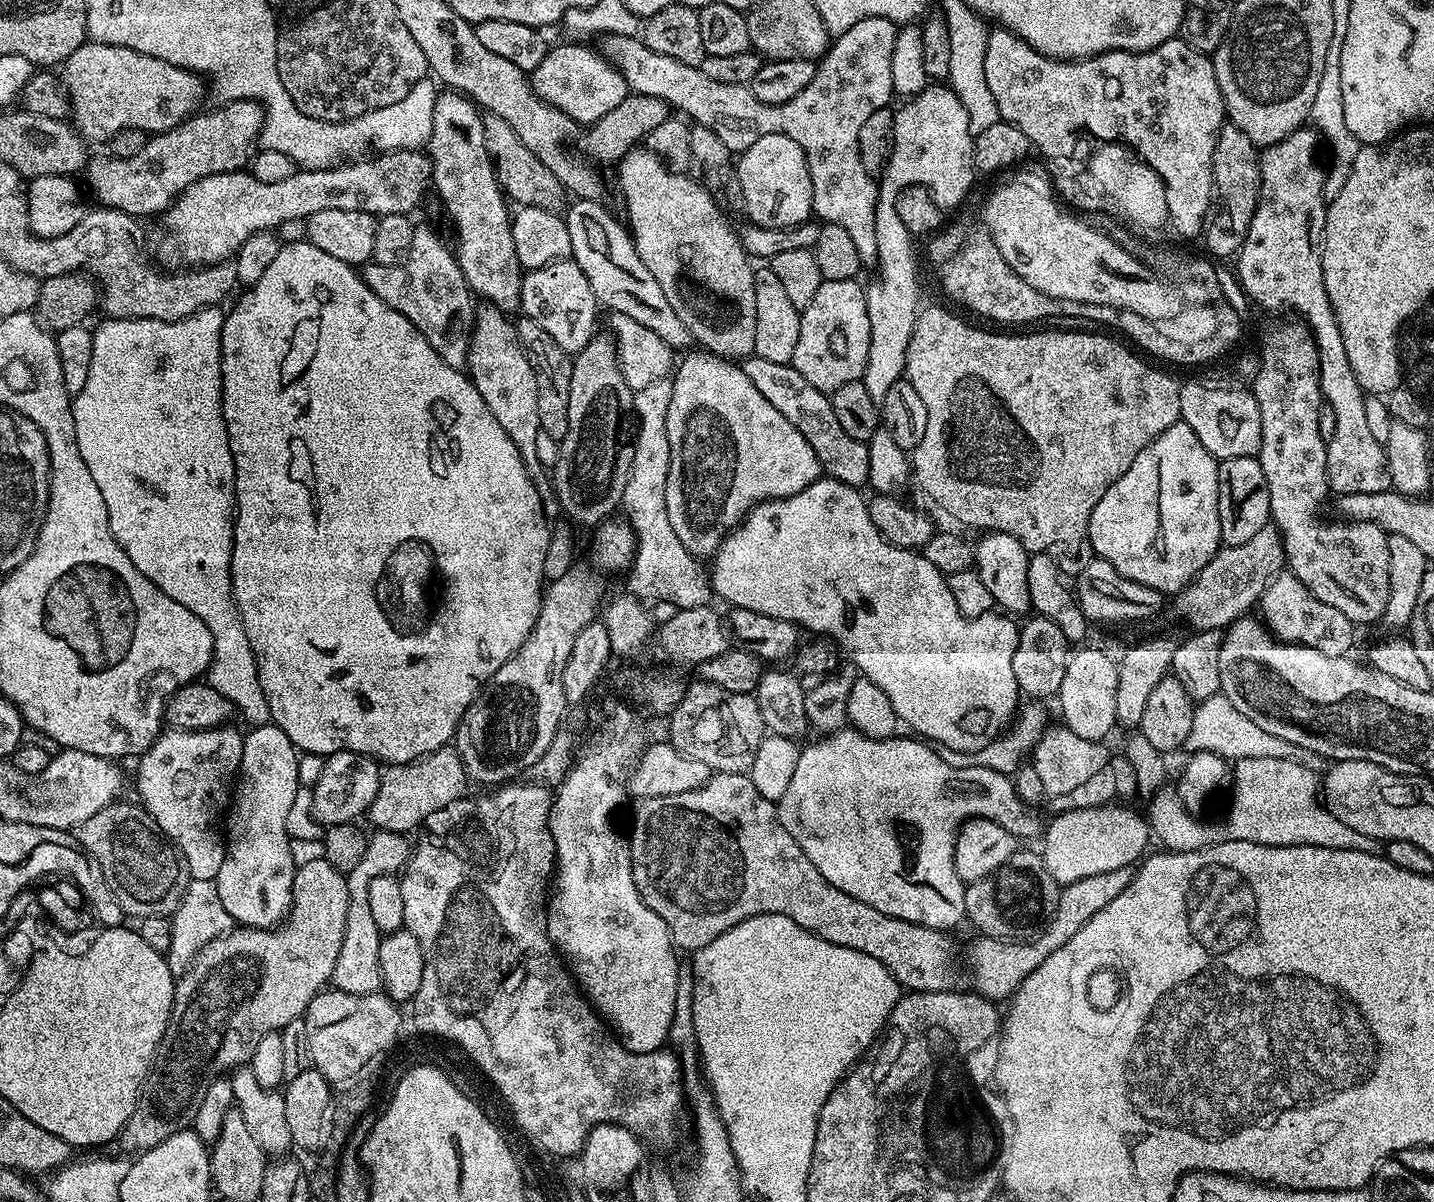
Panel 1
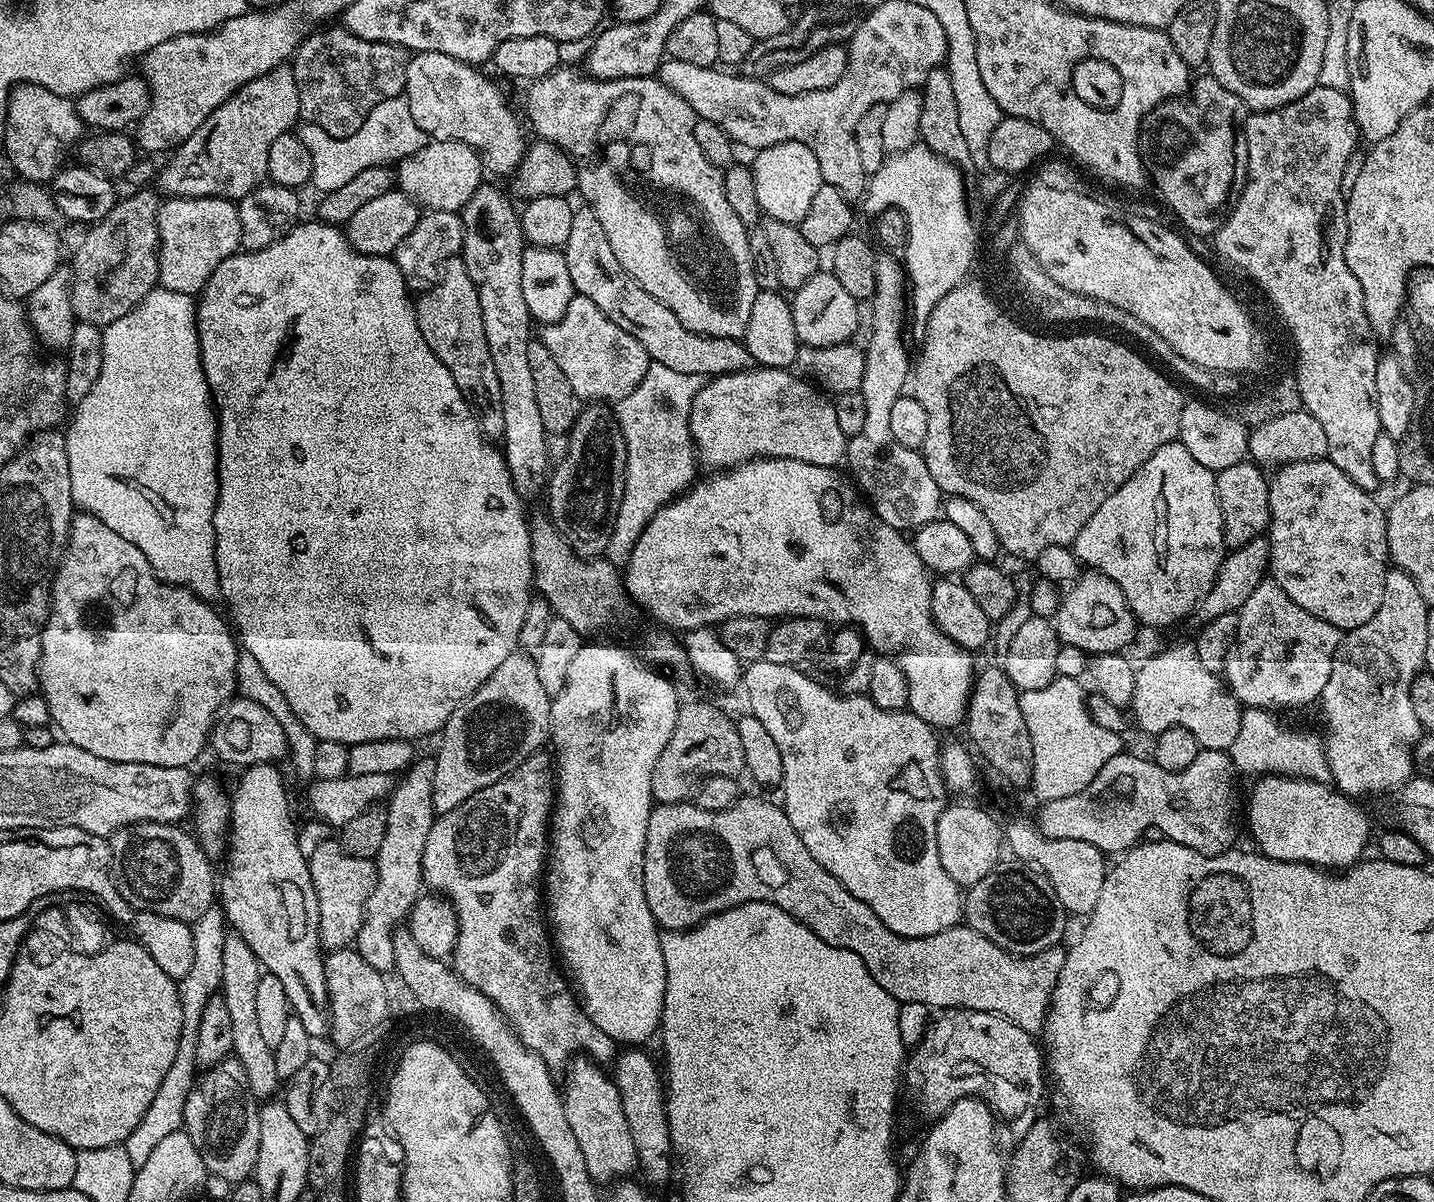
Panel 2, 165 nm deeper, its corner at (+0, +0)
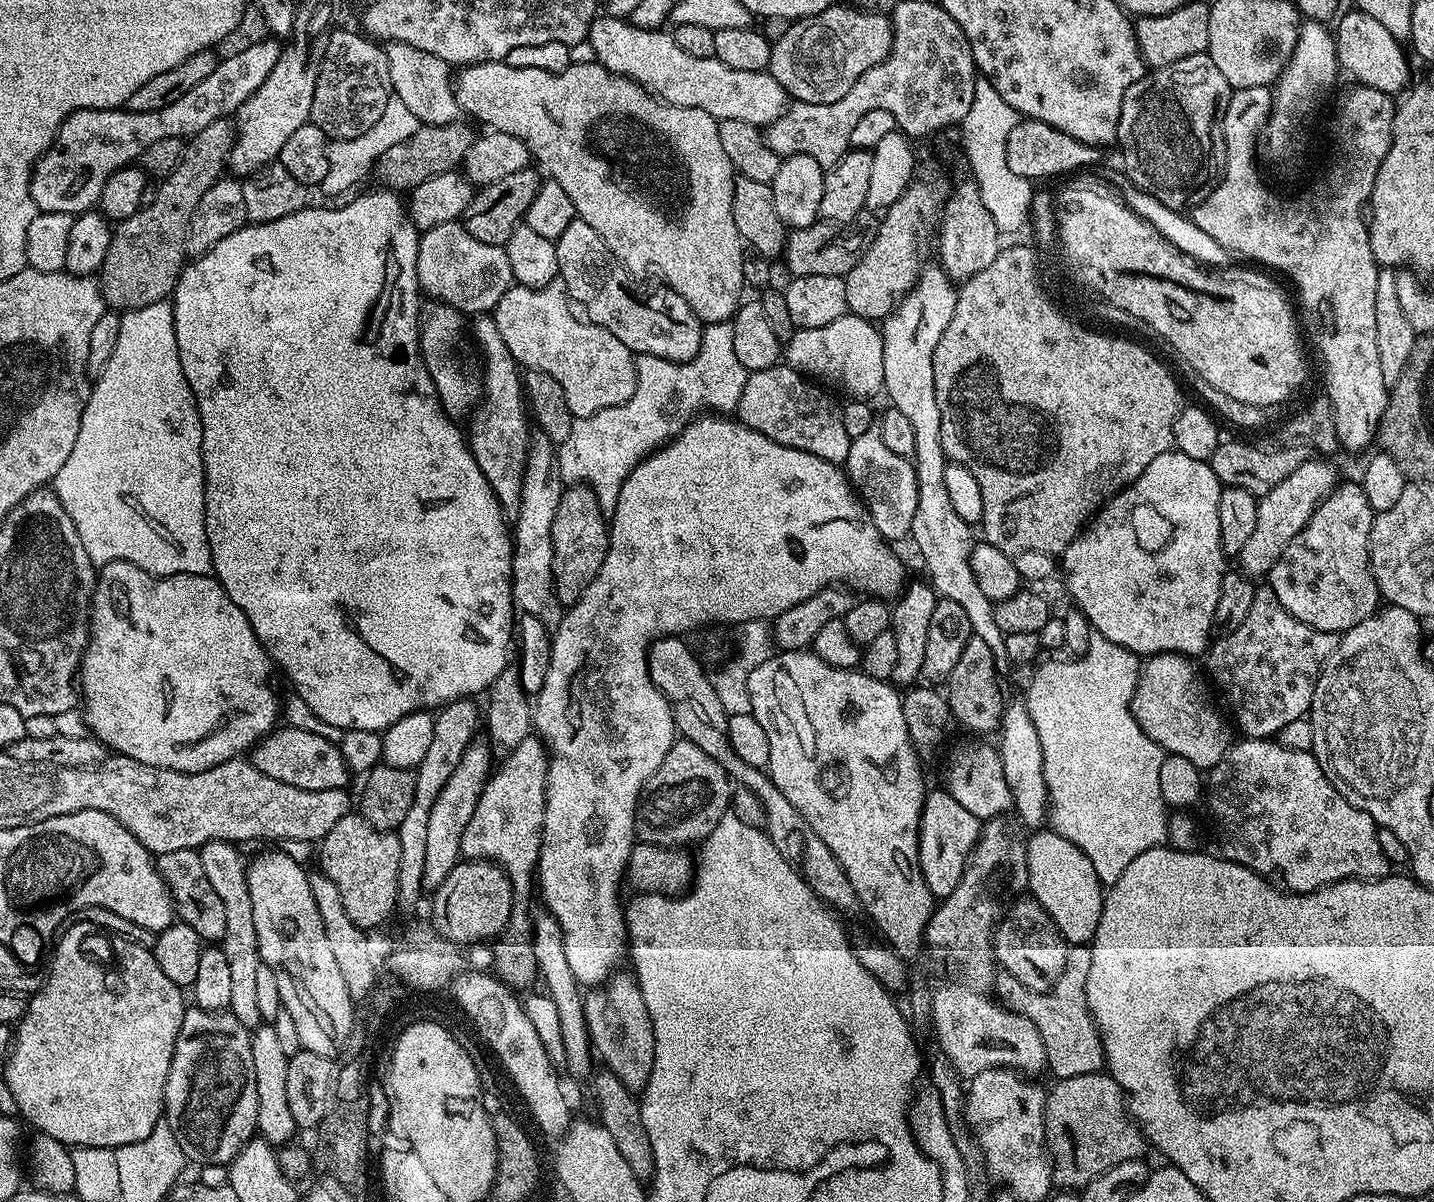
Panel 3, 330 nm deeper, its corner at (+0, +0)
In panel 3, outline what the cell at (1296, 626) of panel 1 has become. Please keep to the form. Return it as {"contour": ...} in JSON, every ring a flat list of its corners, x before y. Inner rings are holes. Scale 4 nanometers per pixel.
{"contour":[[1260,586,1242,626,1216,639,1206,652,1215,695,1224,699,1223,707,1231,723,1240,727,1245,737,1272,738,1290,726,1290,722,1309,715,1316,680,1330,654,1334,654,1340,636,1298,622,1278,602,1272,588]]}

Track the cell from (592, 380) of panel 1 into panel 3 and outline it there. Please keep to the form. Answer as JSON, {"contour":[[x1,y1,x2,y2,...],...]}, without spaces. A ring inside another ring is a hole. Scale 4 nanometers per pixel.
{"contour":[[586,484,565,487,560,494,558,514,554,514,552,537,554,538,554,586,561,604,571,606,594,582,598,570,608,553,610,531,606,512,600,509,601,497,595,496]]}

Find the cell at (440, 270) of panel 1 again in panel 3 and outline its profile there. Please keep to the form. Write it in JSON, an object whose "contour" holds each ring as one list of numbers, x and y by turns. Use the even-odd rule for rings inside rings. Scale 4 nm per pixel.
{"contour":[[480,314,473,320,476,321,473,324,471,321,470,332,475,343,482,349,484,394,482,403,475,409,470,420,470,447,472,456,478,462,482,474,486,474,486,482,490,482,490,490,494,490,501,508,515,510,520,506,524,464,528,461,530,447,530,420,526,415,522,372,510,350,506,350,506,342,502,342,502,334,498,334,495,319,491,315]]}

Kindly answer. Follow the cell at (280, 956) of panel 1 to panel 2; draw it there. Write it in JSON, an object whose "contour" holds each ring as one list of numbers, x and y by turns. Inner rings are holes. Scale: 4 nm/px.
{"contour":[[328,839,308,857,310,878,318,894,320,915,320,942,325,949,347,948,353,943,362,926,364,903,370,898,376,884,376,866,372,860,354,858,345,852,339,839]]}

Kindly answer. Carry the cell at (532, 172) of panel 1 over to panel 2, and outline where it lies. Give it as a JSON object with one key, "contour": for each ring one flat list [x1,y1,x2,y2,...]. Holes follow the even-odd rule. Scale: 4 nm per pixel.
{"contour":[[417,52,406,66,403,97,414,114,414,122,434,140,466,142,496,176,511,177,522,162,526,139,514,113,500,92,480,73,479,67,463,64,441,52]]}

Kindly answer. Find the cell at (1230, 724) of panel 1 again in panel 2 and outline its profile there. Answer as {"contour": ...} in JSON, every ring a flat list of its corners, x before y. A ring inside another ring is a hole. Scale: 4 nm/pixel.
{"contour":[[1244,708,1241,714,1241,726,1238,736,1230,749,1230,755,1237,773,1249,772,1252,778,1264,777,1269,774,1274,776,1290,776,1298,779,1316,780,1318,783,1331,785,1332,771,1330,762,1324,753,1324,746,1319,735,1303,732,1300,728,1287,728,1275,720,1273,713,1266,708]]}

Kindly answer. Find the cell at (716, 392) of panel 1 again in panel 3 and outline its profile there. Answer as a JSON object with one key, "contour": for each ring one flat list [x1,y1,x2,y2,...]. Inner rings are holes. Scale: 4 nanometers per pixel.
{"contour":[[787,366,758,370,748,373,735,415,747,428,766,434,766,438,782,446,809,452,831,464,843,465,852,440,842,427,841,405,835,404,827,394,819,383]]}

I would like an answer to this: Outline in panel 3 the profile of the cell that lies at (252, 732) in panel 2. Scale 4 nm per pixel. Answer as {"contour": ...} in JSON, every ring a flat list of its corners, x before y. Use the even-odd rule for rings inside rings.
{"contour":[[277,727,251,749,252,764,262,774,286,782,286,786,298,786,298,790,347,789,350,773,340,753,339,744,331,744,318,734,301,728]]}

